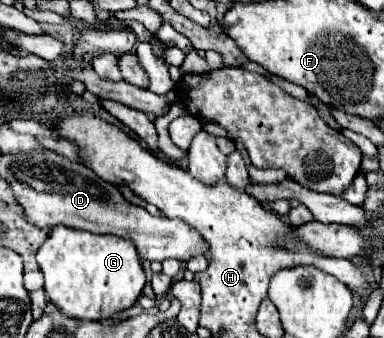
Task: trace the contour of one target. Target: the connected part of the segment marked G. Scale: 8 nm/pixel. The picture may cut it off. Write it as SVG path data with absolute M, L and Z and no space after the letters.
M56 227L38 249L36 261L44 273L46 299L70 319L110 319L130 309L146 283L134 245L126 239L114 239L114 235L104 237L88 231L70 231L70 227Z

